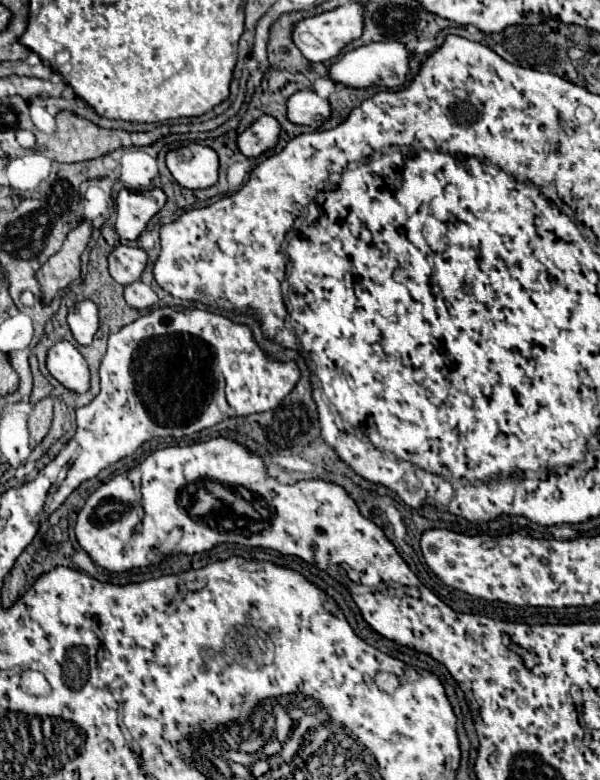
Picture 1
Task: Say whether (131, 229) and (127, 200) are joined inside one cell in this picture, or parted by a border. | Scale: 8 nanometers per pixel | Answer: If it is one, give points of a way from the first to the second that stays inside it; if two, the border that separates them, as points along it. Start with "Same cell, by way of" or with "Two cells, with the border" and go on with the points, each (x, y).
Same cell, by way of (127, 214)

